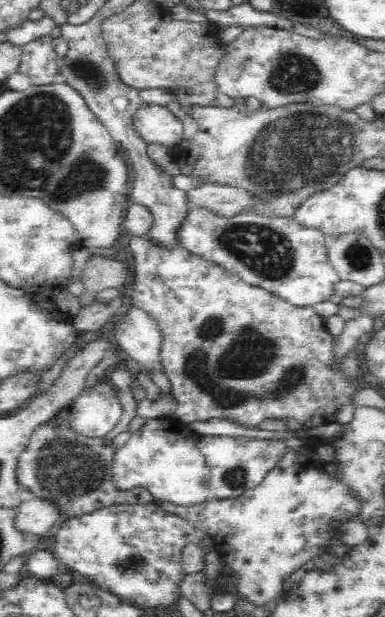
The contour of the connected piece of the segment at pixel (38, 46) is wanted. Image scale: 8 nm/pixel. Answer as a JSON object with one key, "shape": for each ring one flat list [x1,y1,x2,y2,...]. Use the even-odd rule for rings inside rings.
{"shape":[[47,35,22,46,18,72,27,75,35,86,56,83,56,77,60,74,52,42,52,35]]}

